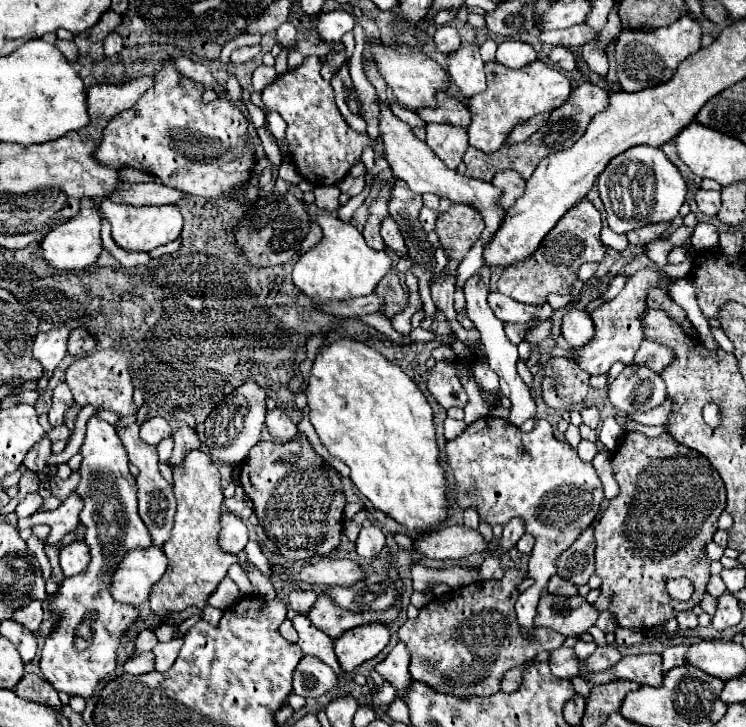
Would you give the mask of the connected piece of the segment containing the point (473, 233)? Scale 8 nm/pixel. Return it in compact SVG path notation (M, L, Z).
M452 204L446 212L436 218L436 234L440 238L440 246L446 254L444 272L450 276L460 260L468 254L468 248L480 240L484 230L484 222L480 220L480 212L476 208L468 208L466 204Z

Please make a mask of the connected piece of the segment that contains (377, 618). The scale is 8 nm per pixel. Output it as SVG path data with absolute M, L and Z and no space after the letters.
M318 598L316 604L306 612L310 622L328 634L330 638L338 638L346 630L360 626L360 624L370 624L370 622L382 622L390 624L392 620L398 618L398 602L388 610L388 612L364 612L364 614L352 614L342 608L338 608L332 600L328 598Z

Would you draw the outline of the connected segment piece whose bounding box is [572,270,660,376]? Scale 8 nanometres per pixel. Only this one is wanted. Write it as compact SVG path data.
M638 270L614 300L606 302L604 306L596 308L590 314L592 322L594 322L594 336L584 348L572 350L576 354L574 362L580 366L580 370L596 376L596 374L608 374L608 370L614 362L632 364L632 358L644 340L640 316L646 310L646 290L650 286L656 286L658 282L660 282L660 278L656 276L654 270Z

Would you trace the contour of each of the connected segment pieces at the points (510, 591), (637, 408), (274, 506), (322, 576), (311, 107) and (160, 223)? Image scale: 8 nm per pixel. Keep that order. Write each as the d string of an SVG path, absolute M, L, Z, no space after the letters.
M506 570L502 580L480 580L422 606L418 618L406 620L398 630L410 652L410 676L450 696L492 696L500 690L500 678L506 670L530 662L538 652L560 648L566 636L552 630L532 628L532 634L520 636L514 602L518 598L516 586L522 580L522 572Z
M626 366L610 384L608 400L624 414L648 412L666 400L666 386L650 368Z
M300 436L292 442L260 440L240 466L240 484L254 504L266 536L286 560L328 556L340 544L346 498L340 474Z
M320 560L300 570L300 578L314 586L342 586L350 588L364 580L364 568L354 560Z
M308 56L304 58L304 64L300 68L280 74L272 84L262 90L262 112L268 114L270 110L276 110L286 120L286 136L282 140L276 140L276 144L300 170L302 178L314 186L330 186L338 184L350 172L350 168L360 162L362 150L366 146L374 148L378 140L370 138L368 134L360 134L348 126L334 102L334 90L330 82L322 78L320 68L320 58Z
M102 200L100 208L112 224L114 242L128 252L150 252L162 244L176 240L182 232L182 216L174 204L168 204L168 206L130 206L130 204L116 204L110 200Z

